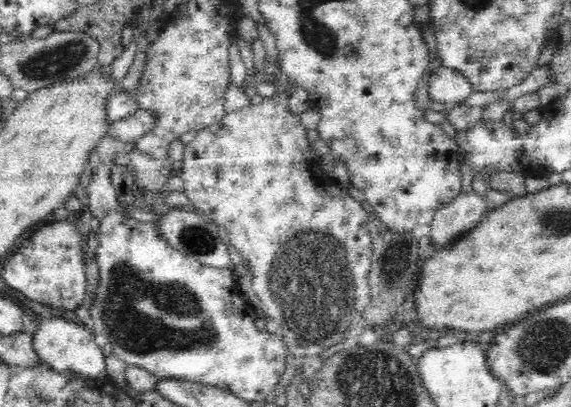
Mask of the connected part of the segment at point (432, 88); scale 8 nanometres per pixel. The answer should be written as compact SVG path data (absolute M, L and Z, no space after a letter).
M441 65L430 73L428 95L432 102L459 104L473 92L469 78L458 69Z

